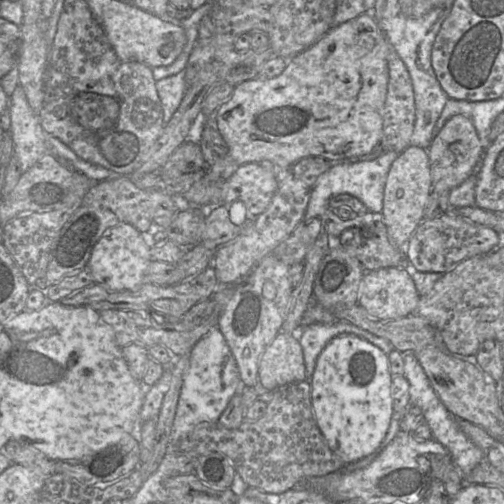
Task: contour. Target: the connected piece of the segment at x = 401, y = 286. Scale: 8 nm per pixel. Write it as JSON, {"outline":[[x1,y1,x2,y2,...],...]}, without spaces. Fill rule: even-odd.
{"outline":[[388,267,365,272,357,304,373,317,391,320,412,314,419,298,407,268]]}

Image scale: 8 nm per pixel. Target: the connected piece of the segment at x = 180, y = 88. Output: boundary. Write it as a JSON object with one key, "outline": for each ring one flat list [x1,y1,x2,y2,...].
{"outline":[[185,69,175,75,156,81,156,89,163,109,164,126,177,111,188,87]]}

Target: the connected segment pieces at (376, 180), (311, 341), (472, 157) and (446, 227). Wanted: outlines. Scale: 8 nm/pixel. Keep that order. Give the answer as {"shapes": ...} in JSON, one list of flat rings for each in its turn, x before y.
{"shapes":[[[383,151,372,160,355,160,348,163,331,165,327,171,318,177,311,188,311,196,303,221,308,223,315,217,321,217,330,208,330,198,343,193,350,194,361,200,370,212,382,212,387,175,398,155,399,153,395,151]],[[337,320,332,324,314,323,303,327,297,339,303,350,306,380,310,381,316,366,316,360,324,347,336,336,347,333,367,333,352,323]],[[464,115,449,118,428,148,434,190,451,190,463,183,473,171,480,156,481,143,472,121]],[[454,212,439,218,423,219,409,238,403,251,416,270,446,273,460,262,479,255,486,255,503,243,502,234,494,228,475,224]]]}

